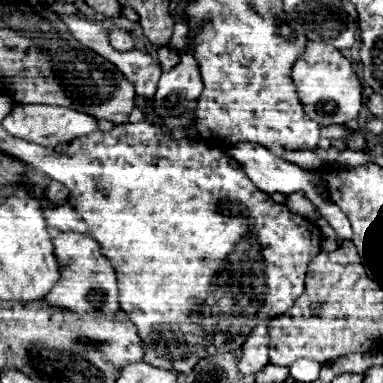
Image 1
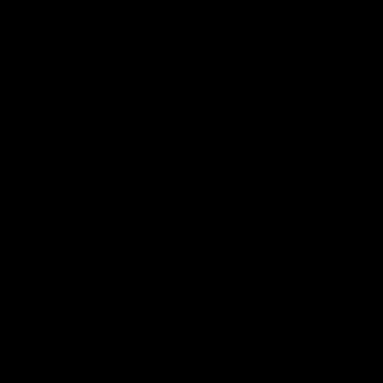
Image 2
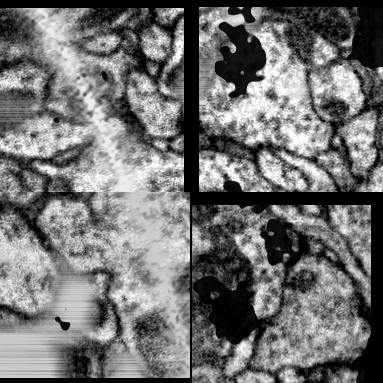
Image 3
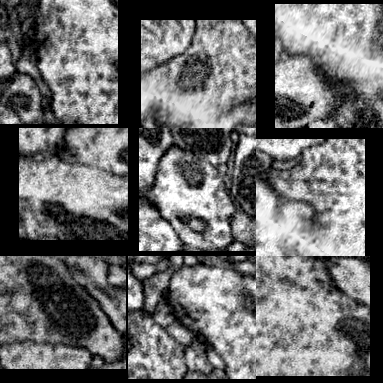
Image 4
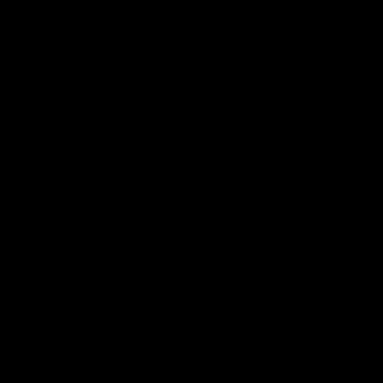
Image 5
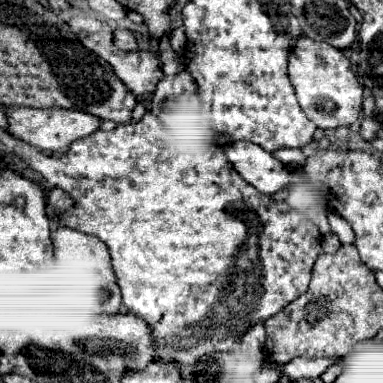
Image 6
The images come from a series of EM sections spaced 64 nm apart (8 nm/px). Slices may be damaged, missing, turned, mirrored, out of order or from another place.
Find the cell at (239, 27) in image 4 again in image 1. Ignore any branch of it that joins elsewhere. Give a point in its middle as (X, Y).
(342, 312)

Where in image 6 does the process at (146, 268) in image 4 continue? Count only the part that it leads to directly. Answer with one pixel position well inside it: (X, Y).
(289, 157)

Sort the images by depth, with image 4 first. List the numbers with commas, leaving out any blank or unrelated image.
4, 6, 1, 3

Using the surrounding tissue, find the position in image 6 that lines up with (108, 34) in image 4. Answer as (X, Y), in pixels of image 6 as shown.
(254, 43)

